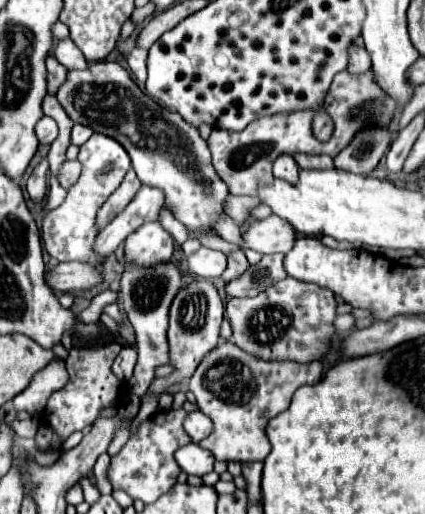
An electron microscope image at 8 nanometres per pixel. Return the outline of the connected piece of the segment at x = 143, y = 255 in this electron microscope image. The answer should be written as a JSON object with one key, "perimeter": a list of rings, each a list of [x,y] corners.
{"perimeter":[[[159,221],[139,227],[125,239],[125,265],[153,267],[169,261],[173,255],[173,237]]]}

